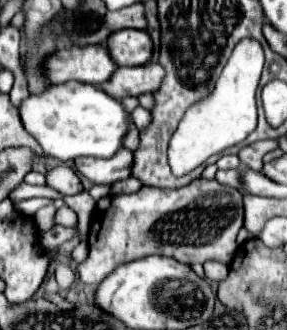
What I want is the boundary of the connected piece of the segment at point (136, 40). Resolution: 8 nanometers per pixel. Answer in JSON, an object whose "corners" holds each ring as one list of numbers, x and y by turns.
{"corners":[[123,29,119,33,113,33,107,39,107,49,111,57,115,57,115,63,137,67,145,65,153,55,153,41,147,31,137,29]]}

